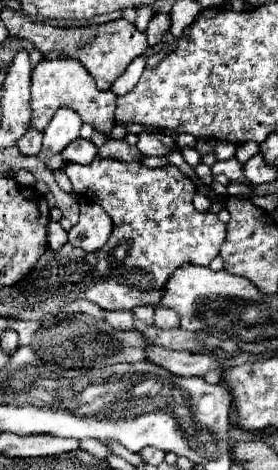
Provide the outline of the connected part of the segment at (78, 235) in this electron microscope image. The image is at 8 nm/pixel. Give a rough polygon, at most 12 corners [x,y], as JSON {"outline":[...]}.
{"outline":[[78,197],[80,221],[68,243],[98,251],[112,233],[112,219],[98,203]]}

